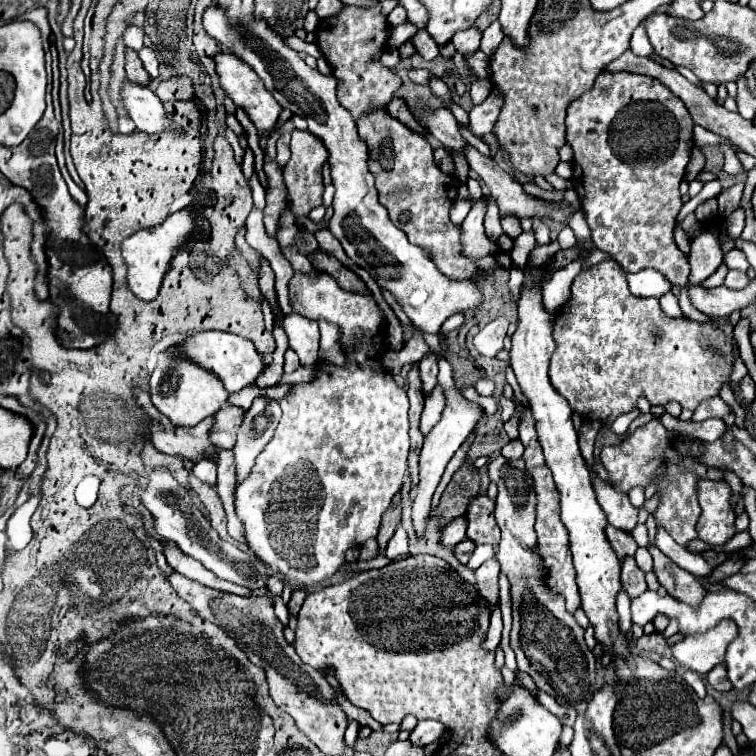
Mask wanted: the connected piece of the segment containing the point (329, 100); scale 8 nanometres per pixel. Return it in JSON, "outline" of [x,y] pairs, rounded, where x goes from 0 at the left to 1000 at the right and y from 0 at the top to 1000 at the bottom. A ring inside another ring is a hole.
{"outline":[[[280,4],[270,17],[270,38],[278,49],[288,52],[299,65],[328,83],[362,131],[389,152],[399,152],[407,163],[407,173],[426,184],[437,202],[434,216],[439,221],[439,242],[444,247],[437,306],[452,321],[458,337],[474,353],[484,356],[505,382],[513,382],[524,393],[540,422],[558,438],[577,443],[595,417],[630,409],[640,398],[632,377],[624,369],[601,372],[585,364],[569,337],[563,337],[558,327],[545,324],[537,311],[519,298],[511,276],[500,269],[495,234],[484,221],[487,197],[471,176],[466,152],[444,131],[444,104],[439,99],[426,99],[421,91],[410,91],[392,67],[376,60],[370,46],[352,36],[347,25],[336,22],[320,36],[304,33],[296,15]]]}

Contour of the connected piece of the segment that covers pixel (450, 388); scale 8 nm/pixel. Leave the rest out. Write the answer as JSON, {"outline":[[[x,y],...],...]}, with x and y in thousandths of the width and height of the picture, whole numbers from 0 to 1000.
{"outline":[[[587,478],[587,480],[590,483],[582,483],[579,507],[585,507],[585,512],[587,512],[593,533],[590,533],[590,541],[587,541],[579,562],[574,562],[574,567],[561,578],[561,589],[556,597],[556,639],[553,639],[553,652],[550,652],[550,660],[545,668],[545,689],[548,689],[553,708],[561,702],[561,692],[563,692],[563,684],[569,679],[569,663],[571,663],[571,655],[582,639],[587,620],[590,620],[590,612],[601,604],[601,599],[608,594],[608,589],[619,581],[619,575],[624,573],[624,567],[627,567],[627,562],[638,546],[638,538],[632,538],[630,533],[622,533],[619,528],[614,528],[603,517],[601,504],[598,504],[598,493],[595,493],[595,483],[593,483],[593,478]]]}

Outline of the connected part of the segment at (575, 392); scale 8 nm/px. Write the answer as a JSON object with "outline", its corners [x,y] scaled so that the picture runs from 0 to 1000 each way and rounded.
{"outline":[[[799,343],[759,369],[757,393],[733,425],[733,451],[735,464],[730,467],[725,491],[730,512],[770,554],[794,557],[799,565],[807,565],[817,549],[839,541],[849,520],[862,536],[897,530],[905,541],[918,544],[926,530],[950,522],[950,515],[966,504],[971,483],[968,456],[955,438],[907,419],[889,422],[873,409],[870,396],[836,390],[828,374],[828,358],[812,343]]]}

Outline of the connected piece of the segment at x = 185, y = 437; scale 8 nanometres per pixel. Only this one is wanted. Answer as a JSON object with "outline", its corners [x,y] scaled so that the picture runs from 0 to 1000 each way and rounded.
{"outline":[[[180,517],[183,533],[196,544],[204,554],[198,567],[198,581],[206,594],[228,602],[238,602],[251,610],[286,610],[280,602],[288,599],[288,591],[278,586],[278,565],[283,565],[283,554],[270,554],[259,565],[230,565],[217,549],[198,533],[198,522],[193,517]]]}

